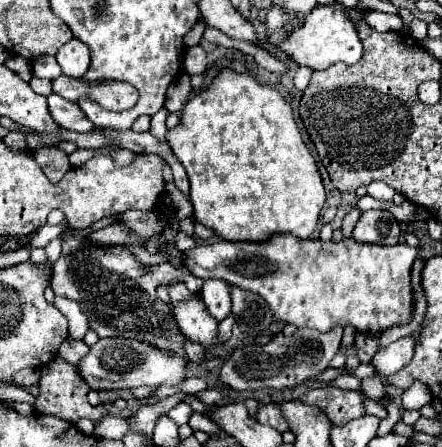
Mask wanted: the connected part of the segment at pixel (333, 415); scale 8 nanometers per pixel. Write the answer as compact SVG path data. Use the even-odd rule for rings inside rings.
M337 387L313 389L307 393L307 397L301 397L301 401L307 405L317 405L323 413L327 413L333 425L343 425L351 419L357 419L359 415L365 415L361 405L363 395Z

